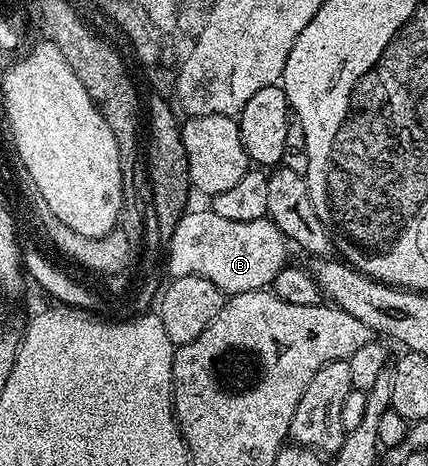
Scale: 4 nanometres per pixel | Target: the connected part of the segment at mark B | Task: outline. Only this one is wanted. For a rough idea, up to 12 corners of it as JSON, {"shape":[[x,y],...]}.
{"shape":[[187,210],[164,247],[173,278],[227,296],[269,288],[292,252],[267,217]]}

